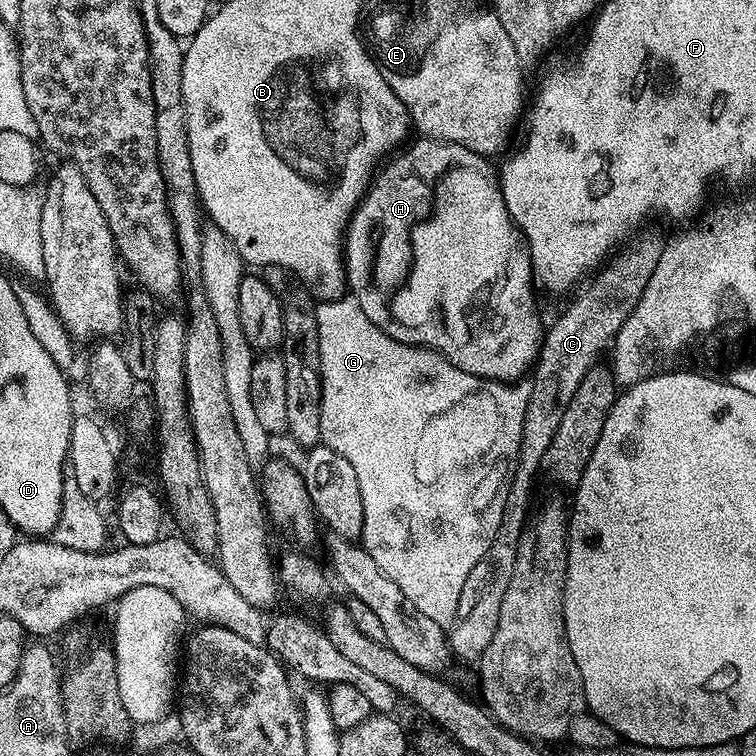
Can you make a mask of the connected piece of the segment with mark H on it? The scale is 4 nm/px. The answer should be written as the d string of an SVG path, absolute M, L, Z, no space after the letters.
M420 138L417 144L411 144L409 143L399 154L393 155L389 159L393 160L373 175L364 199L353 212L352 219L348 221L348 226L344 230L342 259L347 291L366 314L366 318L370 318L370 322L374 322L374 326L378 326L390 338L403 344L433 349L462 370L475 376L483 376L486 380L519 381L523 377L520 375L524 371L527 373L535 365L546 328L544 324L540 325L540 316L536 313L536 296L532 293L532 253L529 252L524 237L520 235L519 228L508 213L499 179L493 175L492 168L488 165L489 161L480 153L472 152L464 144L450 144L447 140L431 138Z

